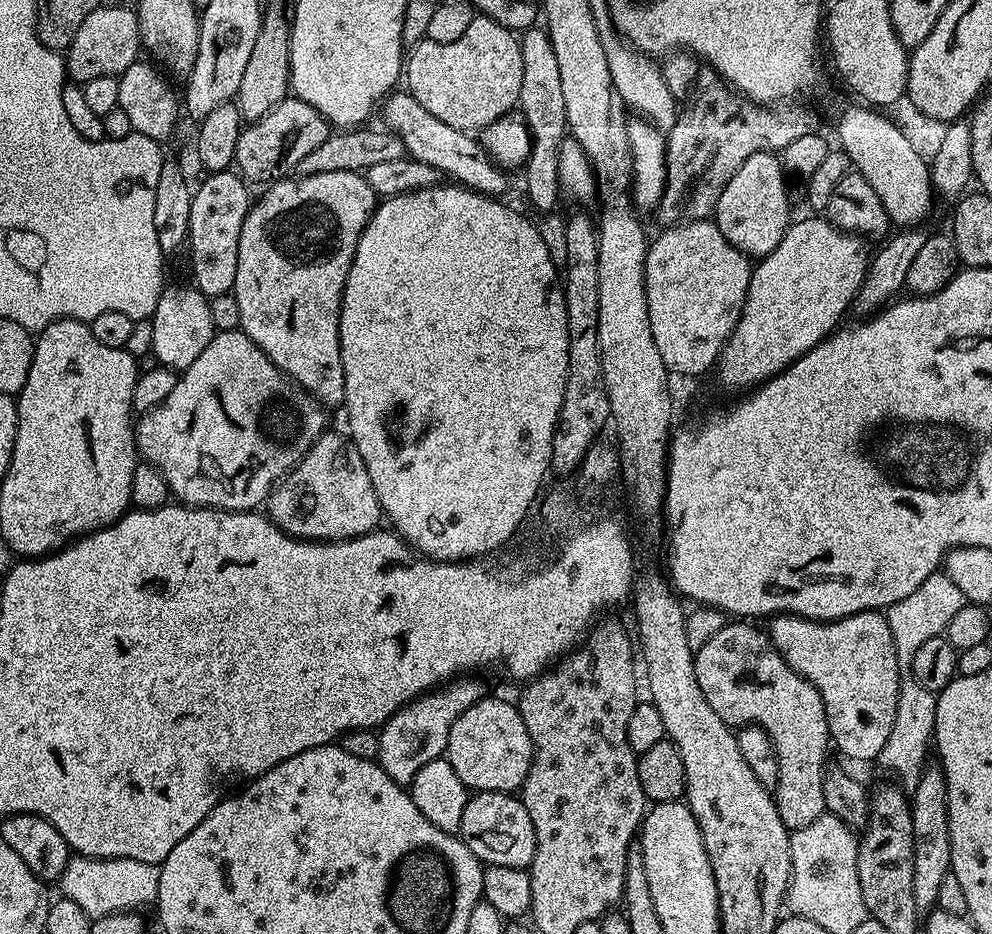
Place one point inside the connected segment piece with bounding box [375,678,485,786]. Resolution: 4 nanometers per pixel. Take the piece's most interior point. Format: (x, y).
(417, 733)

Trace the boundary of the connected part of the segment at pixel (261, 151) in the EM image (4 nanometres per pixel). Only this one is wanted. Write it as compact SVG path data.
M289 94L282 102L278 102L278 106L274 106L274 110L270 110L270 114L241 127L234 164L239 175L243 176L245 181L268 180L264 182L275 182L287 177L295 170L298 162L302 162L302 158L306 158L306 154L312 153L316 147L322 146L322 142L326 142L329 134L330 125L324 119L324 115L318 110L314 110L314 106L310 106L310 102L302 102L298 97Z

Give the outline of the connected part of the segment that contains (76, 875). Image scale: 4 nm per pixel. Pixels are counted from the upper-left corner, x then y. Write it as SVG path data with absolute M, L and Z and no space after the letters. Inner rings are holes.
M73 855L68 861L66 870L61 874L58 887L61 888L63 899L70 902L78 902L78 906L82 906L82 910L86 910L86 914L90 917L112 916L116 912L136 912L144 910L144 908L155 901L158 894L158 878L160 877L160 869L155 864L147 864L146 862L134 862L134 858L114 858L113 860L93 860L91 856Z

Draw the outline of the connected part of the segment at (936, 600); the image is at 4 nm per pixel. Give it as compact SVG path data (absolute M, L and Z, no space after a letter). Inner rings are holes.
M936 571L926 578L910 598L902 598L902 602L894 602L886 610L890 638L894 638L894 650L900 667L900 685L898 686L898 710L894 710L894 726L890 726L890 738L886 738L886 746L882 746L878 757L881 764L889 772L891 779L905 790L913 790L918 786L920 776L929 763L930 745L936 734L936 697L937 693L926 690L912 676L914 653L926 641L935 636L947 633L950 618L962 610L965 603L962 590L950 582L943 571Z

